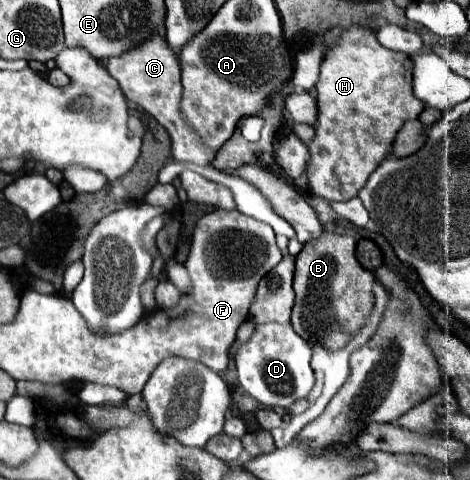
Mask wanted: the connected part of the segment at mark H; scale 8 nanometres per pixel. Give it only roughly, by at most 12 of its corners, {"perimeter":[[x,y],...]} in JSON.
{"perimeter":[[346,27],[322,59],[306,167],[354,199],[418,119],[412,59]]}

